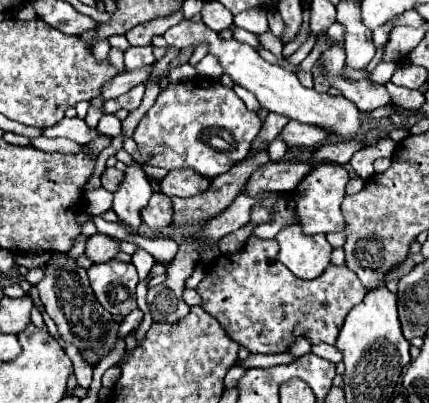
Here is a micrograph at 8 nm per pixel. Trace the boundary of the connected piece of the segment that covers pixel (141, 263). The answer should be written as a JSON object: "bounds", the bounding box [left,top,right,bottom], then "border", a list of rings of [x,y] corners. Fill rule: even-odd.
{"bounds":[132,248,155,278],"border":[[[139,248],[139,250],[132,255],[132,263],[135,264],[135,268],[137,268],[139,278],[145,278],[145,276],[149,274],[151,266],[155,264],[155,260],[153,260],[153,256],[151,256],[151,254],[147,254],[145,250],[141,250],[141,248]]]}

